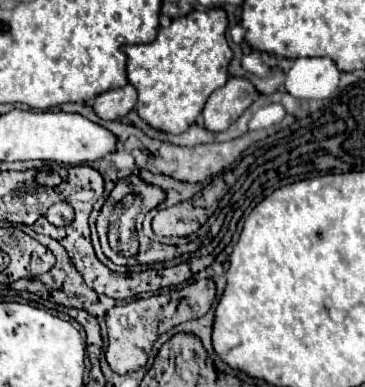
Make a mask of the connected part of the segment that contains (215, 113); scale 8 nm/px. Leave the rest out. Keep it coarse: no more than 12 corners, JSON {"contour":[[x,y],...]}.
{"contour":[[229,78],[209,96],[203,124],[227,130],[257,94],[247,78]]}

